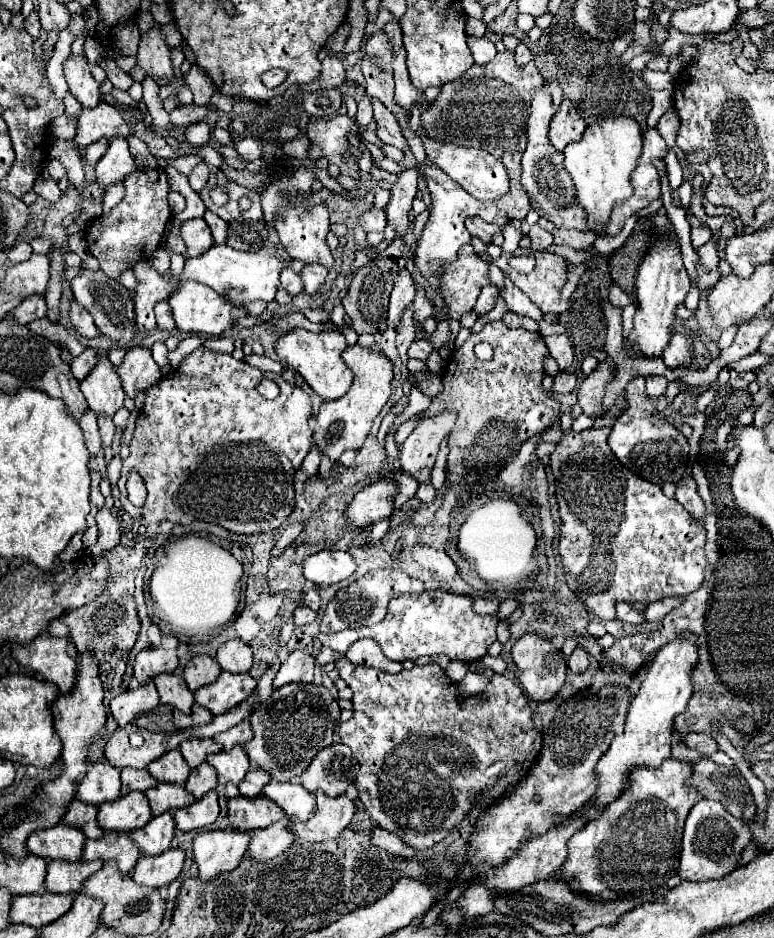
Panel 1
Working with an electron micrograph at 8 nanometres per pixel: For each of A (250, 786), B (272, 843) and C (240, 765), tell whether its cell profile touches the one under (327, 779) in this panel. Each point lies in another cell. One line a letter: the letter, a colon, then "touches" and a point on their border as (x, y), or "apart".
A: apart
B: apart
C: apart

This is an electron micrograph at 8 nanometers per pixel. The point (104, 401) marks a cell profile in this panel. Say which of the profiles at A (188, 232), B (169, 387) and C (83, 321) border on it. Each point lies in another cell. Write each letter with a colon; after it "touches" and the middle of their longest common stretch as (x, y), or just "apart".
A: apart
B: apart
C: apart

